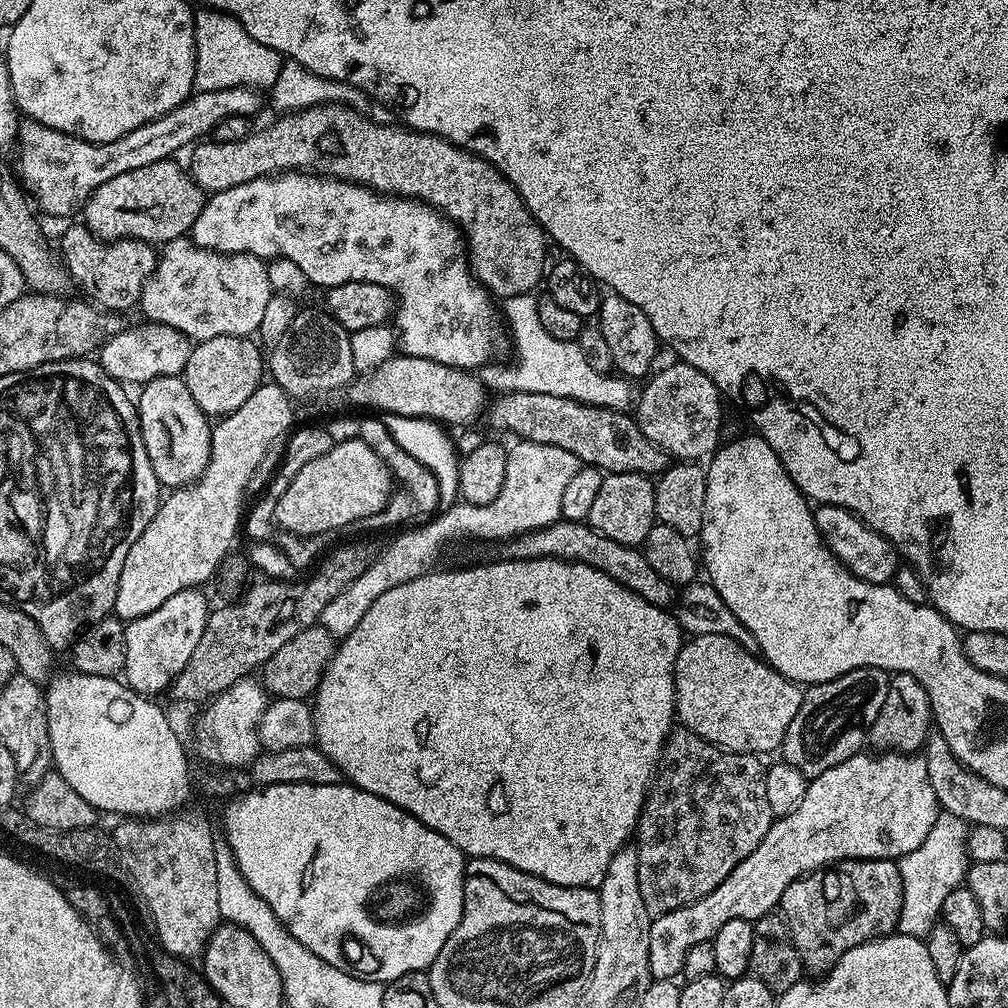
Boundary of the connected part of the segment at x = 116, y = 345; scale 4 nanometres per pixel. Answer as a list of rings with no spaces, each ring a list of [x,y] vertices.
[[[140,322],[137,328],[113,331],[112,337],[98,349],[98,363],[111,380],[119,380],[125,386],[143,386],[159,376],[181,375],[193,347],[193,341],[174,326]]]

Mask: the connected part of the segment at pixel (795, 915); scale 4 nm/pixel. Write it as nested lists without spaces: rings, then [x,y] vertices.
[[[895,855],[843,860],[803,876],[782,890],[775,915],[796,951],[799,983],[805,989],[815,990],[830,979],[857,941],[894,935],[907,925],[904,923],[908,912],[910,901],[904,861]]]

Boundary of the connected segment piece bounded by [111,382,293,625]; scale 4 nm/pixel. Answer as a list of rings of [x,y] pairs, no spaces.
[[[275,382],[261,383],[260,387],[238,406],[228,416],[221,416],[212,424],[212,441],[210,442],[210,466],[212,472],[208,479],[204,481],[199,490],[188,490],[183,494],[176,494],[173,500],[165,499],[159,505],[154,514],[154,518],[138,534],[138,542],[130,546],[130,554],[126,554],[126,562],[122,562],[122,570],[118,574],[118,586],[114,590],[114,602],[112,603],[111,615],[115,616],[121,624],[134,622],[134,618],[143,618],[146,614],[151,614],[153,610],[158,610],[166,598],[174,594],[191,589],[192,584],[196,584],[207,577],[212,559],[227,540],[233,539],[237,535],[236,523],[242,520],[242,513],[246,508],[244,495],[248,492],[248,483],[252,480],[252,475],[256,472],[256,467],[268,456],[268,451],[272,448],[272,443],[281,436],[289,435],[292,424],[292,404],[293,401],[282,386]]]

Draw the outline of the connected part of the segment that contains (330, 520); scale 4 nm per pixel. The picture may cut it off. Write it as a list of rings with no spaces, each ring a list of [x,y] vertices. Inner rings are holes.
[[[345,438],[339,442],[333,443],[322,458],[314,458],[314,462],[306,462],[298,469],[298,474],[294,474],[290,486],[280,499],[279,515],[285,516],[289,520],[289,525],[297,526],[301,524],[304,530],[327,530],[335,524],[348,524],[362,519],[366,515],[378,513],[384,507],[389,506],[394,494],[398,490],[398,474],[387,462],[382,462],[366,442],[355,438]]]

